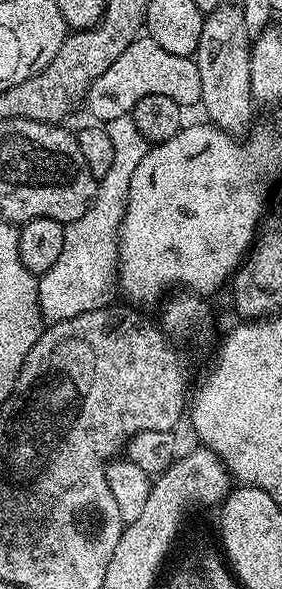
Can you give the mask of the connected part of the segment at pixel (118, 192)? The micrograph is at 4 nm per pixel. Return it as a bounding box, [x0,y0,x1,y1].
[38,116,149,323]

